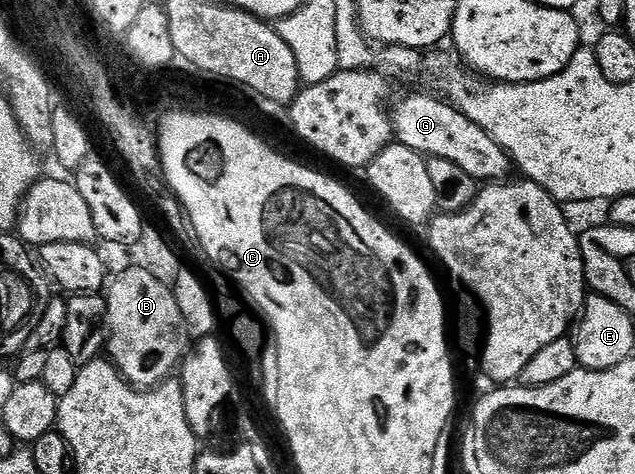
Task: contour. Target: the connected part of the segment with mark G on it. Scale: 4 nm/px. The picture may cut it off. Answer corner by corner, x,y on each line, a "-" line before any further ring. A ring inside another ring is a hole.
410,95
392,107
395,140
421,155
453,161
473,179
505,180
509,176
506,174
512,171
509,155
500,149
500,145
496,145
492,137
488,137
488,133
484,133
484,129
480,129
480,125
476,125
476,121
468,121
462,111
457,111
449,101
435,95

